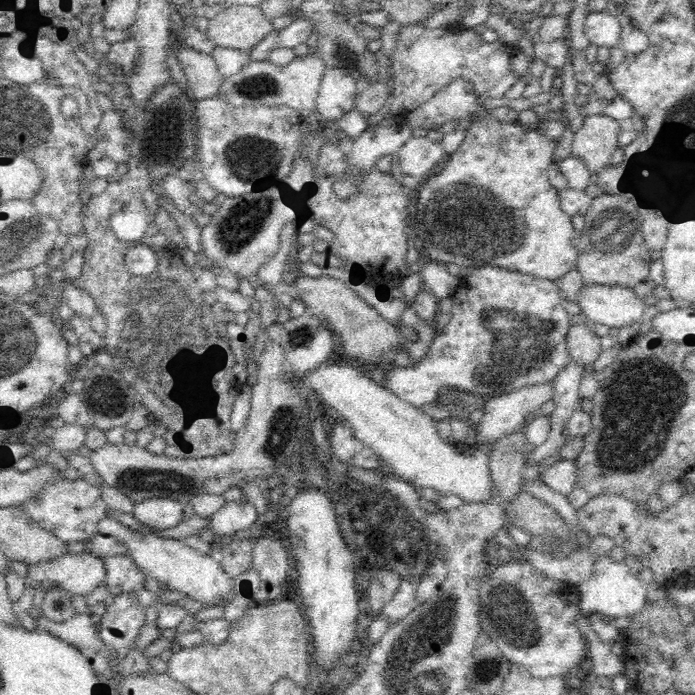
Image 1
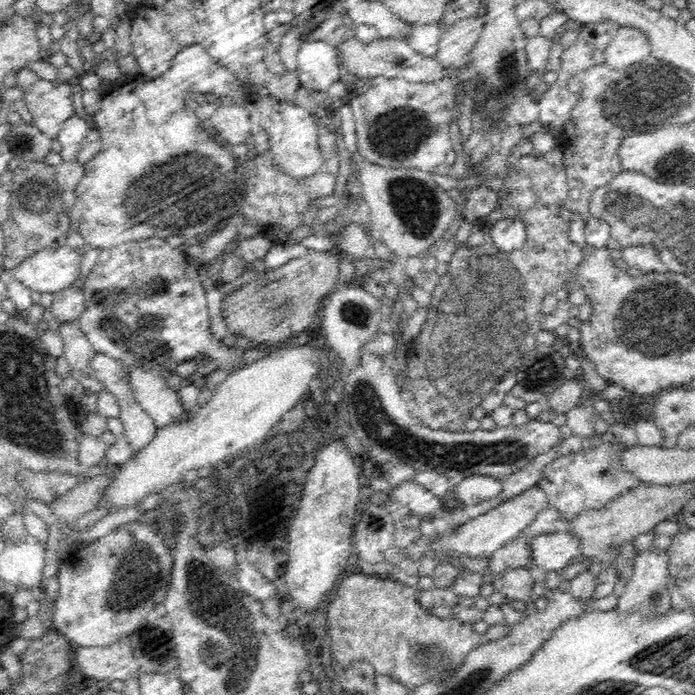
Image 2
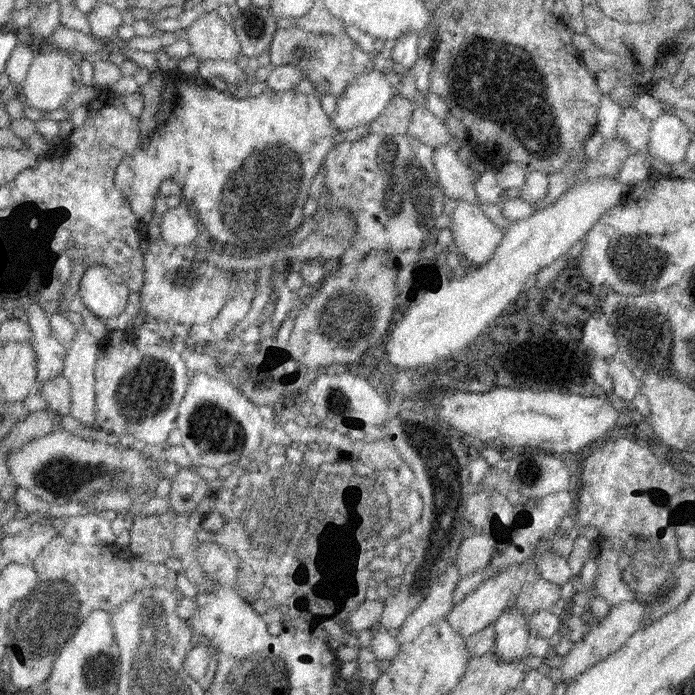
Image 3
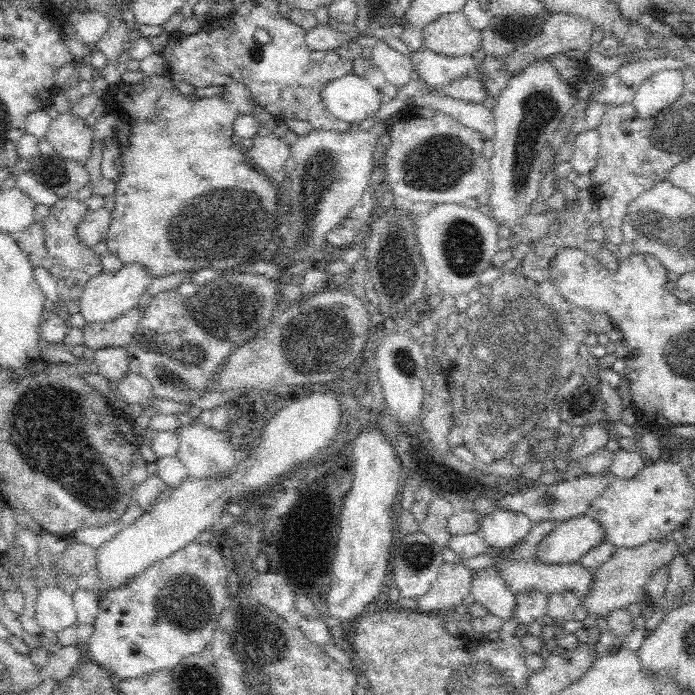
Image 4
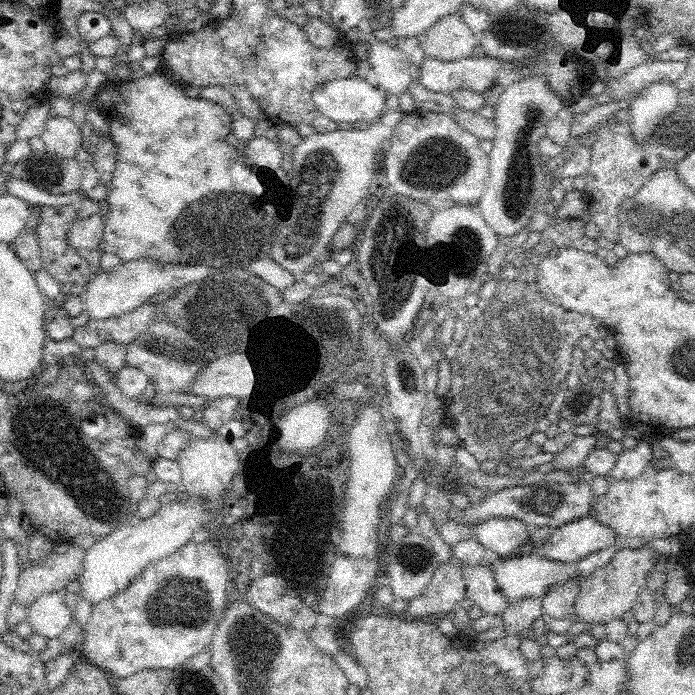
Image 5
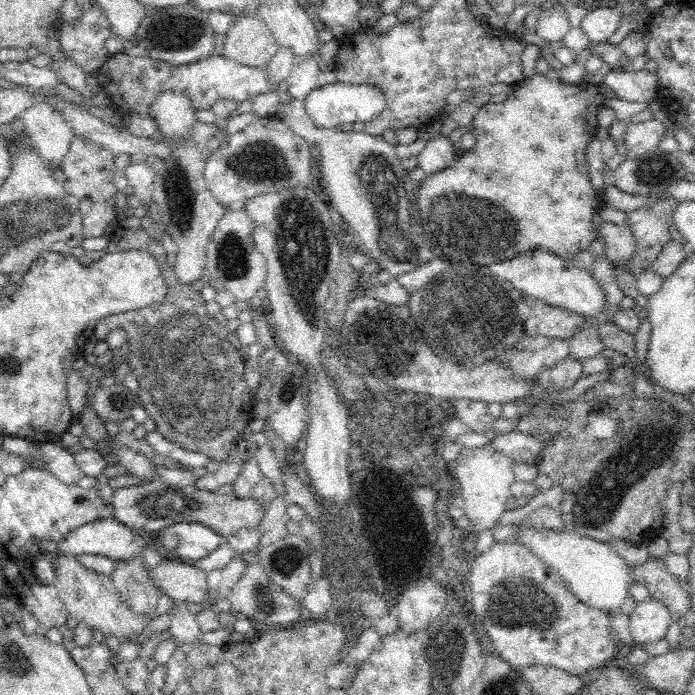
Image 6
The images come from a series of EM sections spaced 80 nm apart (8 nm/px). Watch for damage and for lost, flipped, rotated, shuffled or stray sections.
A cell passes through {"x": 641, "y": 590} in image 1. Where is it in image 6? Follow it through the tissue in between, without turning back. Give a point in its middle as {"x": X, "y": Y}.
{"x": 650, "y": 621}

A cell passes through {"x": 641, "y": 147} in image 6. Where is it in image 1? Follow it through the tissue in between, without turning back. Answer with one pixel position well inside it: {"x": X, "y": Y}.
{"x": 599, "y": 138}

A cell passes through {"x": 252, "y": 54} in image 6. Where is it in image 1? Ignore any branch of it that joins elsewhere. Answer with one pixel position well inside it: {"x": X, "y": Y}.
{"x": 241, "y": 28}

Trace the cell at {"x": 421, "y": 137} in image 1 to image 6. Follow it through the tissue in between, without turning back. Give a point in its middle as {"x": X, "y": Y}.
{"x": 438, "y": 155}

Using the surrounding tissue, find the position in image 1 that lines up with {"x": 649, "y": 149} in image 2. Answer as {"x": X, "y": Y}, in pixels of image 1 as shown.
{"x": 3, "y": 174}

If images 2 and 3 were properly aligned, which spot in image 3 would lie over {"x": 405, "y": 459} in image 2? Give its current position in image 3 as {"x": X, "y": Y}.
{"x": 455, "y": 485}

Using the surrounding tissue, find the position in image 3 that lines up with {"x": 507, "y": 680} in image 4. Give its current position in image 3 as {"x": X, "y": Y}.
{"x": 628, "y": 588}

